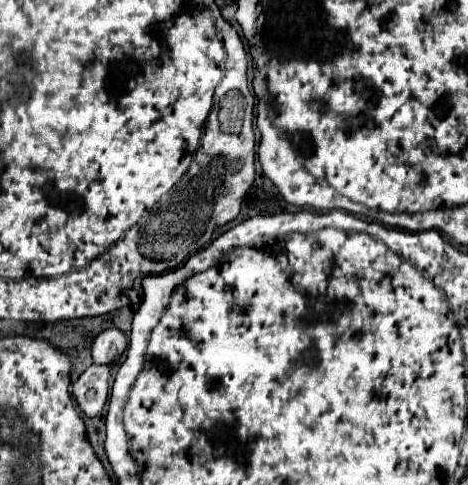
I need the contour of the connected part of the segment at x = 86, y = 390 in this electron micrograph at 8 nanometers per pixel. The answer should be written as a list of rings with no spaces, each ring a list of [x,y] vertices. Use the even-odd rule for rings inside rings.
[[[91,365],[73,383],[73,395],[81,411],[89,417],[95,417],[101,413],[107,393],[109,393],[109,367],[107,365]]]

